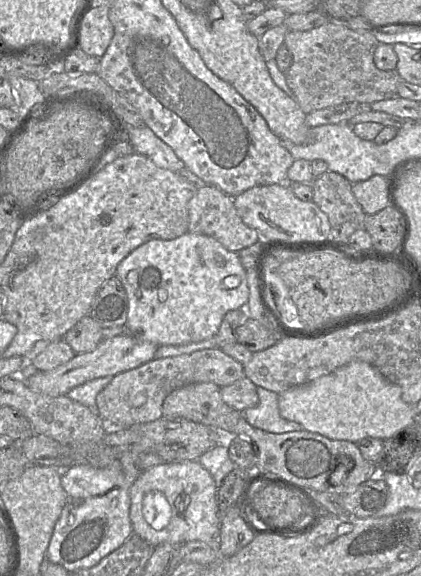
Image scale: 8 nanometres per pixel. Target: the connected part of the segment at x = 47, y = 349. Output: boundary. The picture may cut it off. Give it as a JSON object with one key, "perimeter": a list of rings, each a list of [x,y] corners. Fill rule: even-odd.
{"perimeter":[[[64,339],[38,342],[33,348],[32,363],[41,371],[49,371],[67,363],[77,353]]]}

